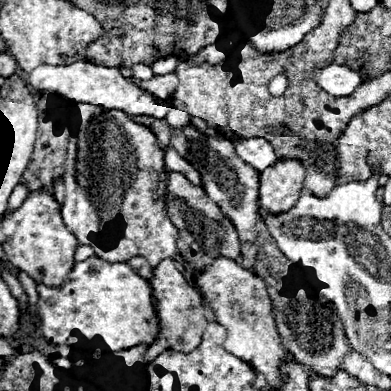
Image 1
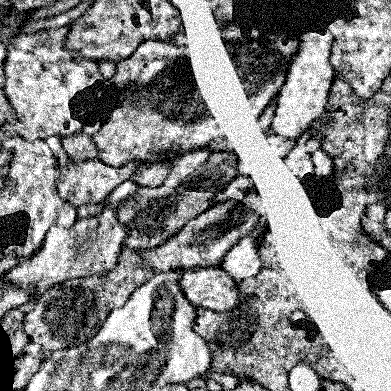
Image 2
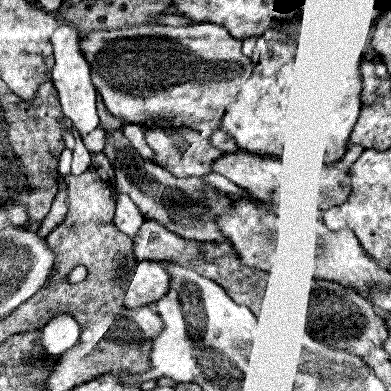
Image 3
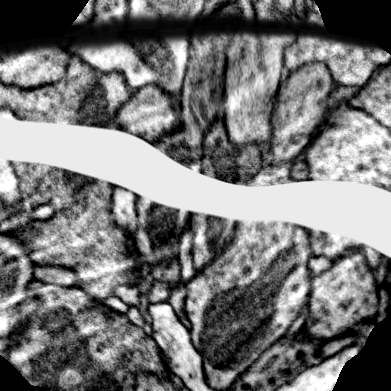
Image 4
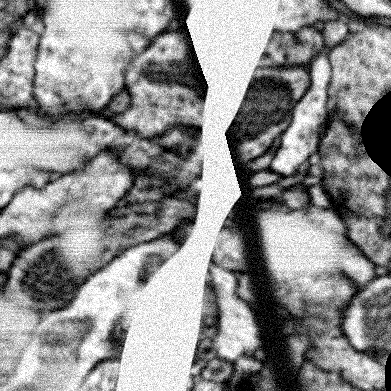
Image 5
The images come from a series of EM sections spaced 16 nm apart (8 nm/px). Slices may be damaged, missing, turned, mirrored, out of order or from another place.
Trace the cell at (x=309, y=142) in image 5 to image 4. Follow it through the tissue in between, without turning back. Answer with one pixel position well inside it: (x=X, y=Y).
(x=182, y=358)

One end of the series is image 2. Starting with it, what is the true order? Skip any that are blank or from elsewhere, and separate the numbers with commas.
2, 3, 1, 4, 5

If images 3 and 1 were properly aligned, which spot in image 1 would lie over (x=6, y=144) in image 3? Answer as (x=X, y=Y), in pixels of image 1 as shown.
(x=146, y=1)

